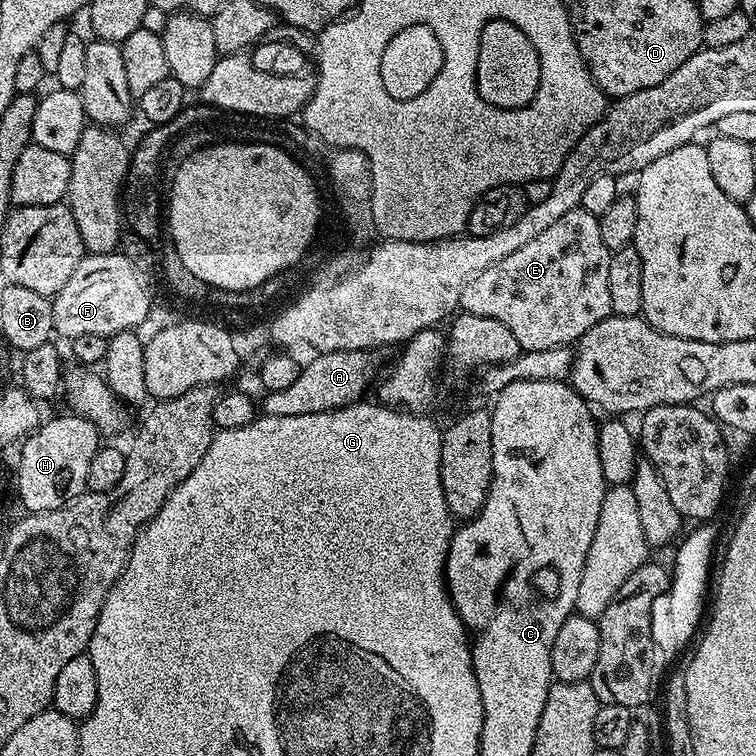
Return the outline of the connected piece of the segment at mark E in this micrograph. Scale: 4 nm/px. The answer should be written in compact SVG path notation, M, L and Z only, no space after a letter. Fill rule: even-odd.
M575 208L558 222L553 222L543 234L538 234L526 242L526 246L514 250L514 254L506 254L500 262L494 262L482 270L466 286L462 286L460 308L467 315L494 318L494 322L502 322L510 334L518 341L521 352L530 350L550 350L575 345L598 322L612 315L610 306L610 258L606 242L602 242L600 217L590 214L584 208Z

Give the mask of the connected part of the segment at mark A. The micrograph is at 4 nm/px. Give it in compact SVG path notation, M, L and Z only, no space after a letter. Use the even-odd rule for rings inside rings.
M372 350L322 352L313 355L311 357L313 360L301 367L297 380L287 390L274 390L263 397L265 399L264 404L262 400L263 415L318 414L363 401L364 391L368 387L371 389L377 379L376 371L380 368L380 360L376 356L379 355Z

